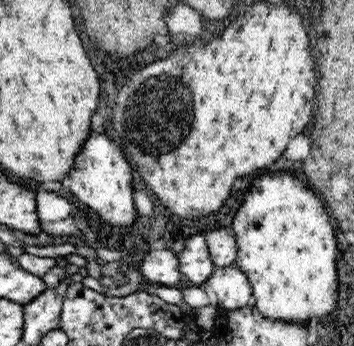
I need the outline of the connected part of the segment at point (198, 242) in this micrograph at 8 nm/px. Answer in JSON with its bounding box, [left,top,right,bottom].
[178,235,216,287]

